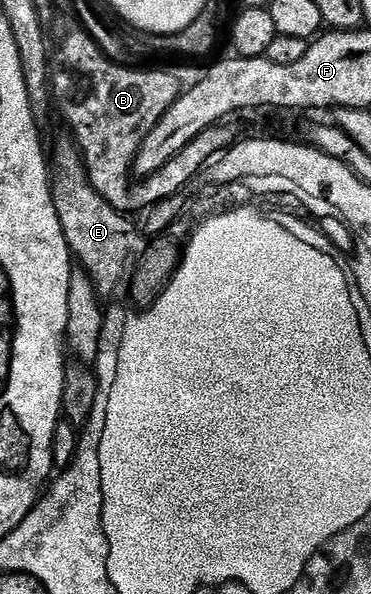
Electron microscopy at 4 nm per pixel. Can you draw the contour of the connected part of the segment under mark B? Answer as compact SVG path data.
M75 27L75 30L73 30L72 33L65 34L64 37L60 39L59 46L57 46L56 49L54 46L53 56L51 58L51 96L53 98L53 105L58 112L59 109L63 112L63 117L67 120L68 127L71 128L71 130L69 130L70 136L73 138L75 144L78 145L80 153L83 154L83 166L87 168L87 178L89 179L89 183L95 188L98 195L101 195L101 199L105 199L105 202L109 203L109 205L115 208L117 212L126 215L136 215L135 213L141 212L142 209L146 209L146 211L150 210L152 207L158 205L159 202L167 201L171 194L188 188L188 186L190 186L191 183L194 182L196 178L216 160L216 158L226 153L237 141L237 136L235 137L235 129L231 126L231 123L220 123L215 125L213 128L205 130L201 135L197 135L197 139L193 139L189 143L189 147L182 149L176 157L169 159L169 163L165 163L165 167L161 167L161 171L157 171L153 175L142 178L138 183L133 183L131 168L135 162L137 151L145 139L145 135L149 135L149 131L153 131L153 127L157 127L157 119L161 119L161 115L165 115L165 111L169 111L169 107L175 102L181 92L181 84L179 85L178 79L175 78L173 74L162 73L161 70L155 69L159 67L151 67L151 70L139 68L140 67L121 65L119 62L106 57L100 45L97 44L97 42L87 34L86 29L82 27Z

